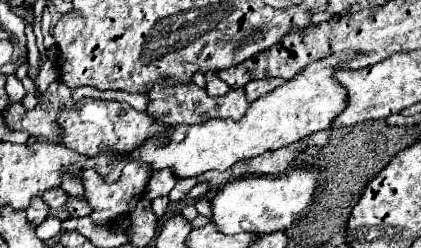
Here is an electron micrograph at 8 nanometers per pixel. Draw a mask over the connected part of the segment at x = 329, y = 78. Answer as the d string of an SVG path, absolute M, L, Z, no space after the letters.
M333 54L305 66L295 78L283 82L271 94L251 102L247 114L239 122L209 120L193 126L175 126L171 132L167 132L169 144L165 148L159 148L159 138L153 138L135 150L133 156L151 164L155 172L171 168L177 178L193 178L207 170L227 170L237 160L263 154L267 150L277 150L281 146L299 142L313 132L325 130L331 126L335 114L339 114L347 104L345 90L339 86L339 82L333 82L337 64L343 62L343 58L347 58L347 54Z

